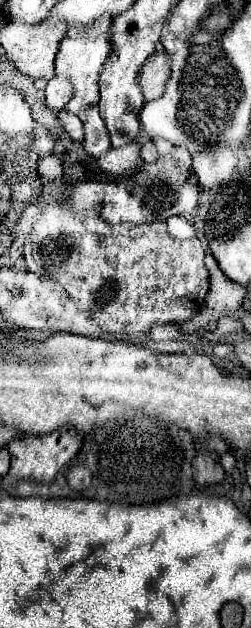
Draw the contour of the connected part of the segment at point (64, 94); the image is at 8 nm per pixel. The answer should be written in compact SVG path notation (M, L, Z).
M54 75L48 81L48 85L45 88L46 107L60 111L70 101L70 97L72 97L72 85L70 85L70 81L66 81L66 77Z

